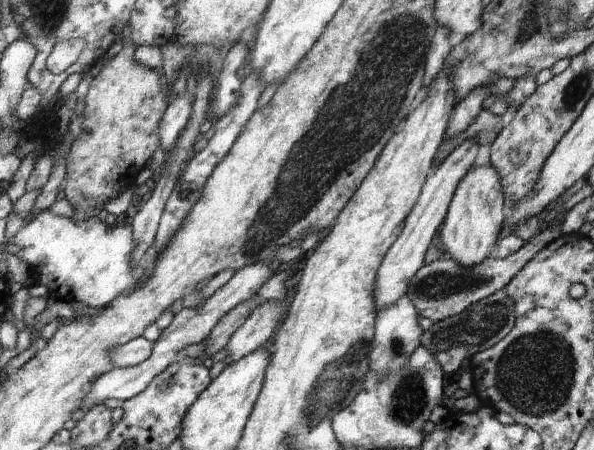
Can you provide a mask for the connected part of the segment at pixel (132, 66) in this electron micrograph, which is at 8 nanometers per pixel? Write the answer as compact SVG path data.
M123 35L120 38L122 38L122 50L106 63L90 83L84 101L82 133L72 143L66 159L68 179L62 189L65 191L65 198L76 209L76 215L73 217L76 221L86 221L90 217L95 217L110 197L114 197L122 189L136 185L136 176L146 168L148 159L161 145L158 125L169 102L168 95L163 95L160 87L161 73L148 69L146 65L140 65L134 57L134 45L130 45Z

